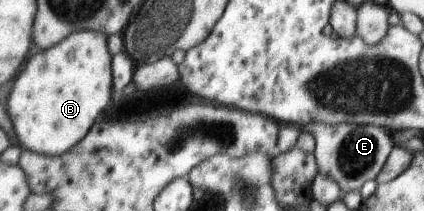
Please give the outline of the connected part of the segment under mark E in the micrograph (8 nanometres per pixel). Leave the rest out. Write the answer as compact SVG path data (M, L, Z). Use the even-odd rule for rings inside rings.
M314 122L310 125L298 126L298 131L302 133L306 131L312 135L317 173L334 179L342 194L358 191L366 181L375 179L383 169L386 157L391 153L390 149L393 149L390 137L386 135L385 129L380 129L380 126Z

